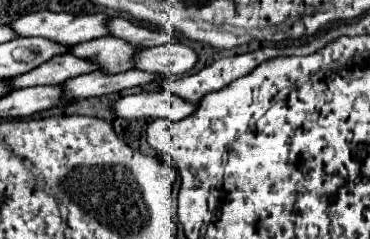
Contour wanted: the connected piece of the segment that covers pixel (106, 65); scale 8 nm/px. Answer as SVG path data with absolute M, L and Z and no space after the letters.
M102 36L70 46L68 52L76 58L94 62L104 74L114 74L130 70L130 56L132 52L136 52L136 48L130 48L130 44L122 44L122 40L114 40L114 36Z

